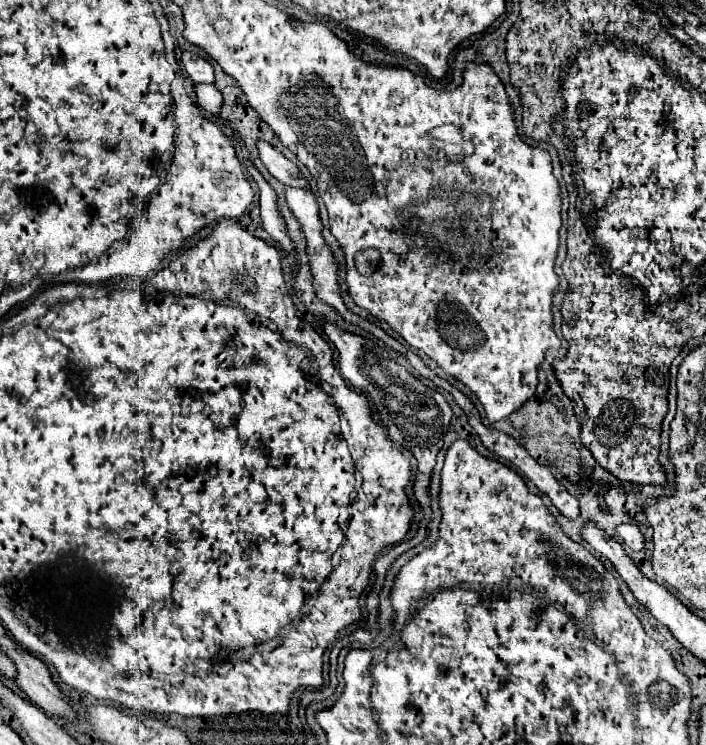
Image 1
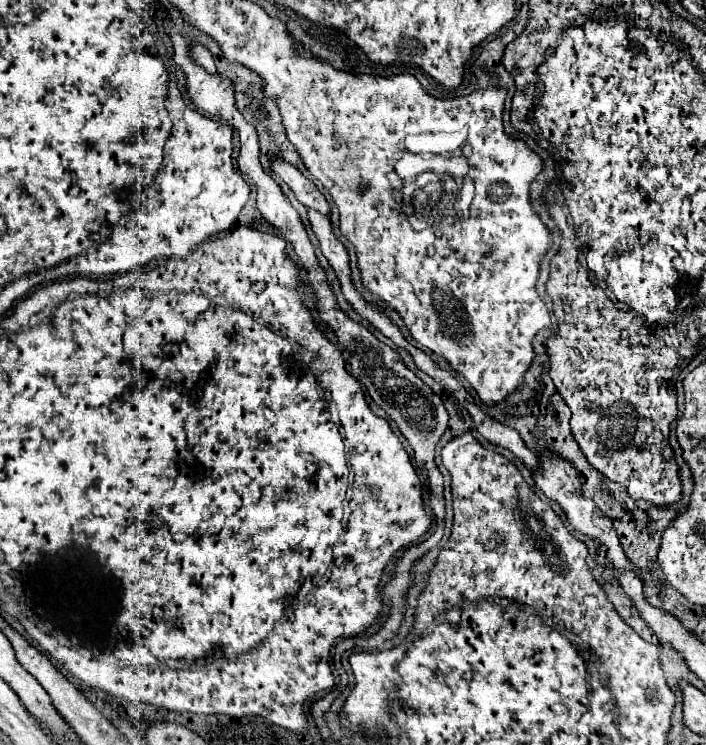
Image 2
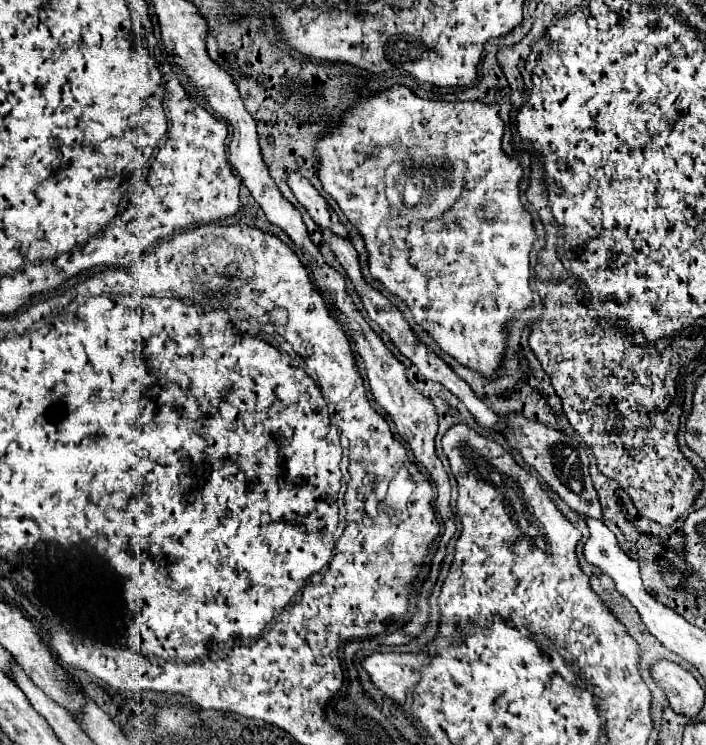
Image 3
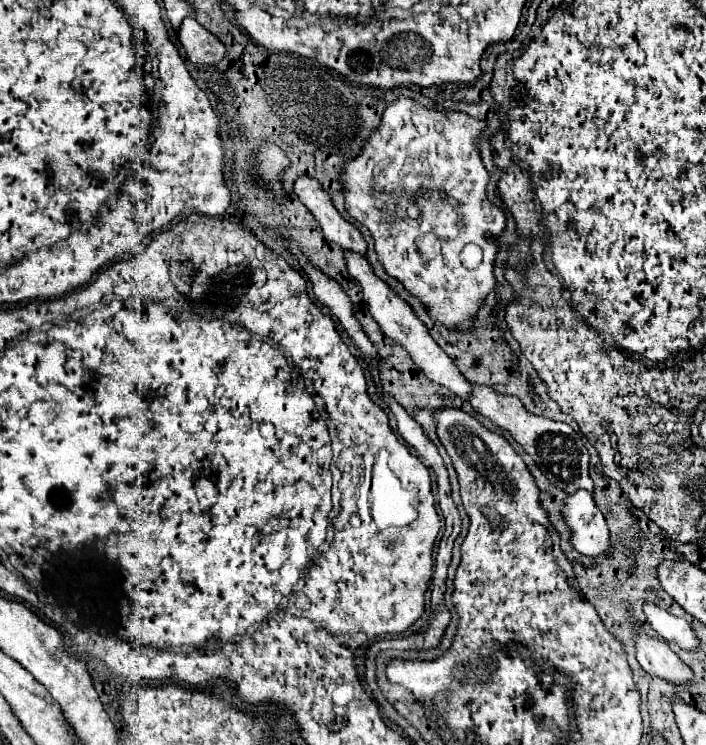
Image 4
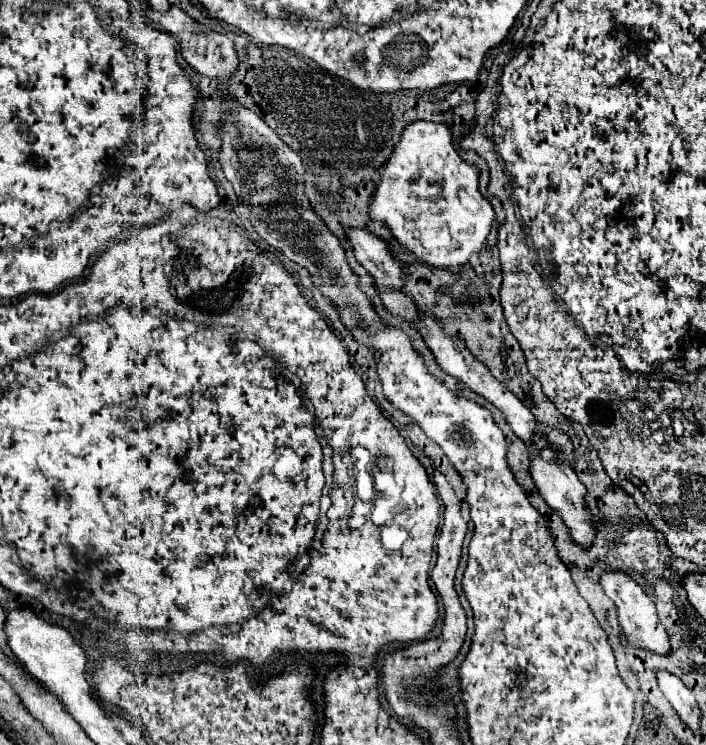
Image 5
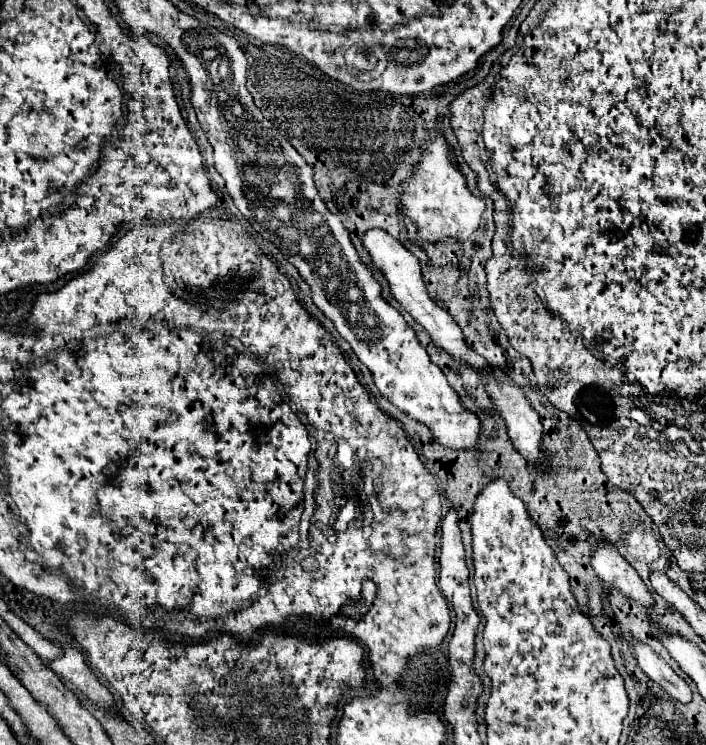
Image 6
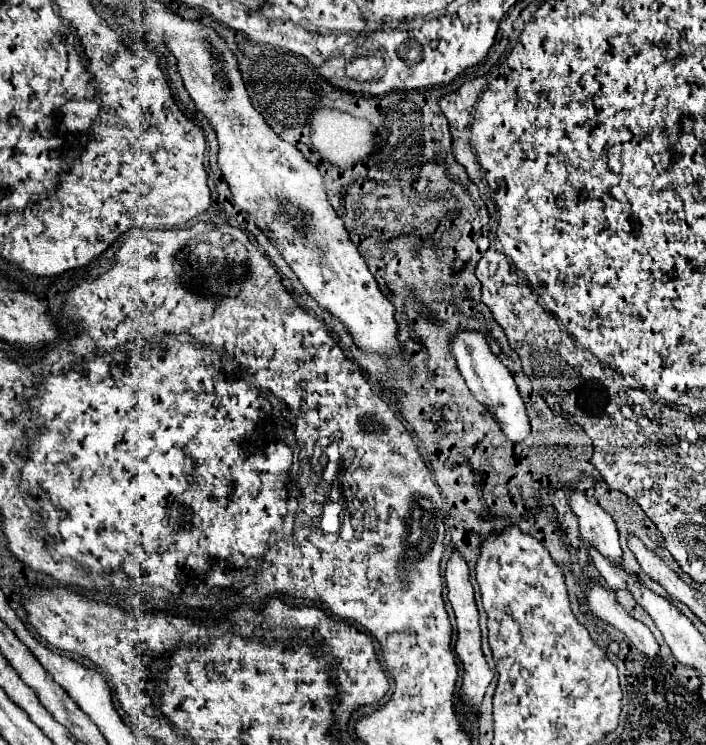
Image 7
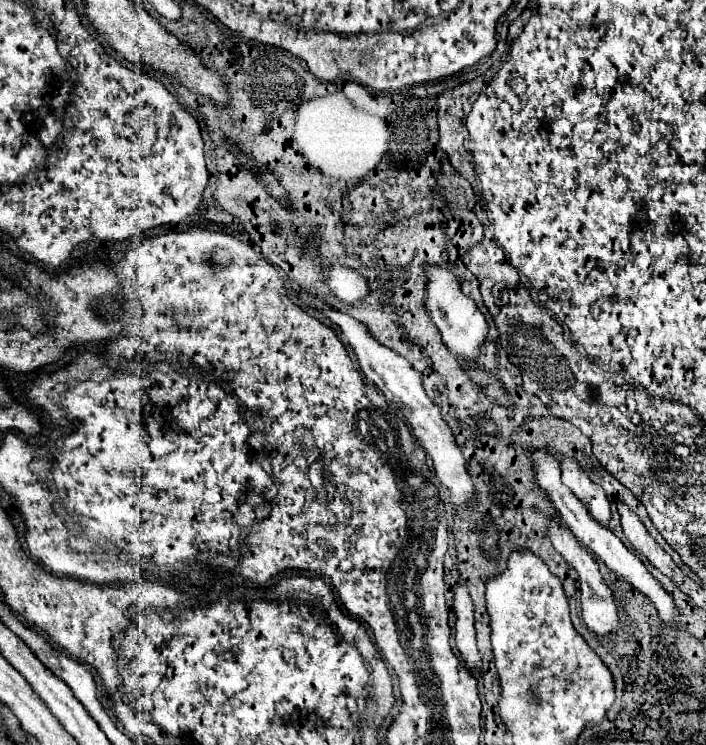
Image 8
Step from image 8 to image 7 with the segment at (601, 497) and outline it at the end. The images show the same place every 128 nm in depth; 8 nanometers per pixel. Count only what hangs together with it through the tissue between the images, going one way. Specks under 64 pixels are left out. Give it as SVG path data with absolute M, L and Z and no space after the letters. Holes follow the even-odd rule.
M570 490L568 504L578 516L582 540L606 556L612 564L622 564L622 548L618 542L618 528L612 516L598 504L590 502L580 490Z

